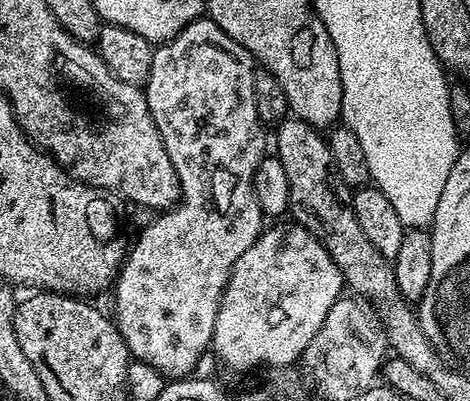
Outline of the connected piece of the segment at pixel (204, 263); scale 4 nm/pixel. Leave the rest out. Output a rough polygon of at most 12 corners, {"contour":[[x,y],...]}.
{"contour":[[210,17],[152,53],[180,202],[137,237],[114,322],[191,376],[266,227],[254,60]]}

